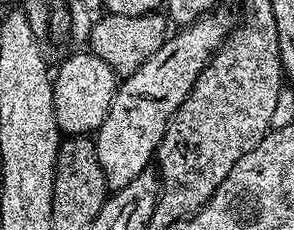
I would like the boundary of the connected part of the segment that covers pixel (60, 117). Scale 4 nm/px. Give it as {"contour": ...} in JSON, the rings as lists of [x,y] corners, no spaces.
{"contour":[[[89,50],[75,52],[67,56],[59,64],[59,69],[53,72],[53,110],[57,114],[57,126],[64,137],[86,136],[99,131],[99,127],[105,122],[109,114],[109,106],[113,106],[115,92],[119,89],[120,77],[115,75],[114,70],[103,59],[97,58]]]}

